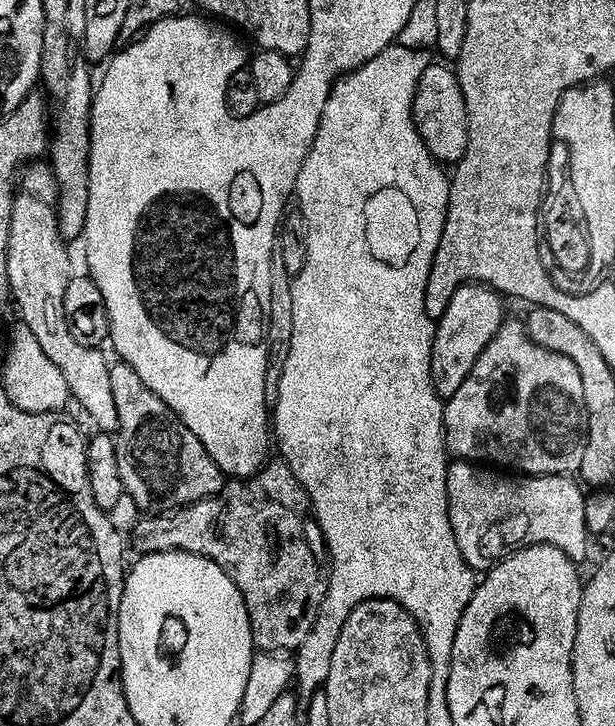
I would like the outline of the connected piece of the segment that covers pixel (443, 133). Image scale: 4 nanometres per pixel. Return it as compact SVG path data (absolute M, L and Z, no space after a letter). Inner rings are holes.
M436 62L426 70L426 74L422 74L416 87L412 117L416 119L416 129L422 142L435 160L444 166L460 163L468 149L468 115L466 102L462 98L460 80L451 67L443 68L440 62Z

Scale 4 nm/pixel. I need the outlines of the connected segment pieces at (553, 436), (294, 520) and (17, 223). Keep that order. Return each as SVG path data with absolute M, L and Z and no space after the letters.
M512 318L505 319L504 325L494 334L494 342L486 346L482 358L470 370L470 378L462 382L462 390L451 396L444 405L444 440L448 444L448 451L456 460L469 462L483 462L488 466L495 466L500 470L511 470L516 474L526 476L572 476L579 473L582 466L582 458L586 458L586 446L588 445L588 411L586 410L586 394L582 391L582 374L570 358L562 354L554 354L542 346L538 346L528 336L527 327Z
M273 459L243 483L225 483L224 489L209 500L199 500L187 508L169 510L163 514L145 515L135 530L135 540L137 553L140 554L189 552L222 566L246 602L252 623L252 637L261 653L295 653L302 642L306 642L310 630L314 630L318 610L328 593L324 535L313 517L306 490L283 459Z
M20 194L13 199L10 218L10 250L8 251L8 277L15 307L20 307L19 319L38 338L42 351L62 370L71 399L84 407L84 412L104 434L120 431L118 405L110 394L109 361L96 360L97 349L78 346L66 322L66 286L70 286L74 269L69 245L60 232L56 209L37 198Z

